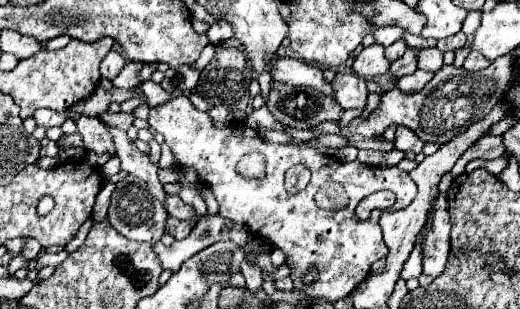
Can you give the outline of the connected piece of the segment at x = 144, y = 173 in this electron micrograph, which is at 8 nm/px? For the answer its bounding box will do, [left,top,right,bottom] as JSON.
[111,127,165,205]

